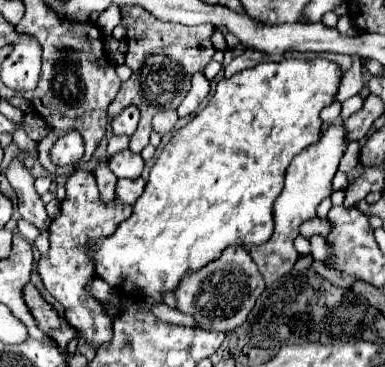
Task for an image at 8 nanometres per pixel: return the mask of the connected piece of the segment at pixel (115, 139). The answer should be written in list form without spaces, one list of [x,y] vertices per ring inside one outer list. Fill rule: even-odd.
[[[111,136],[109,138],[109,146],[107,146],[107,154],[113,156],[119,150],[125,150],[129,146],[129,136]]]

